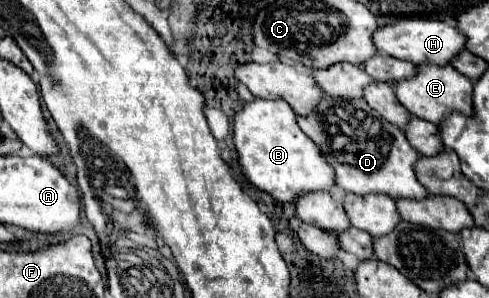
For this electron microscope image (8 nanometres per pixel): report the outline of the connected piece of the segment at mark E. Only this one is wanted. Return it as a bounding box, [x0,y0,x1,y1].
[393,65,473,125]

